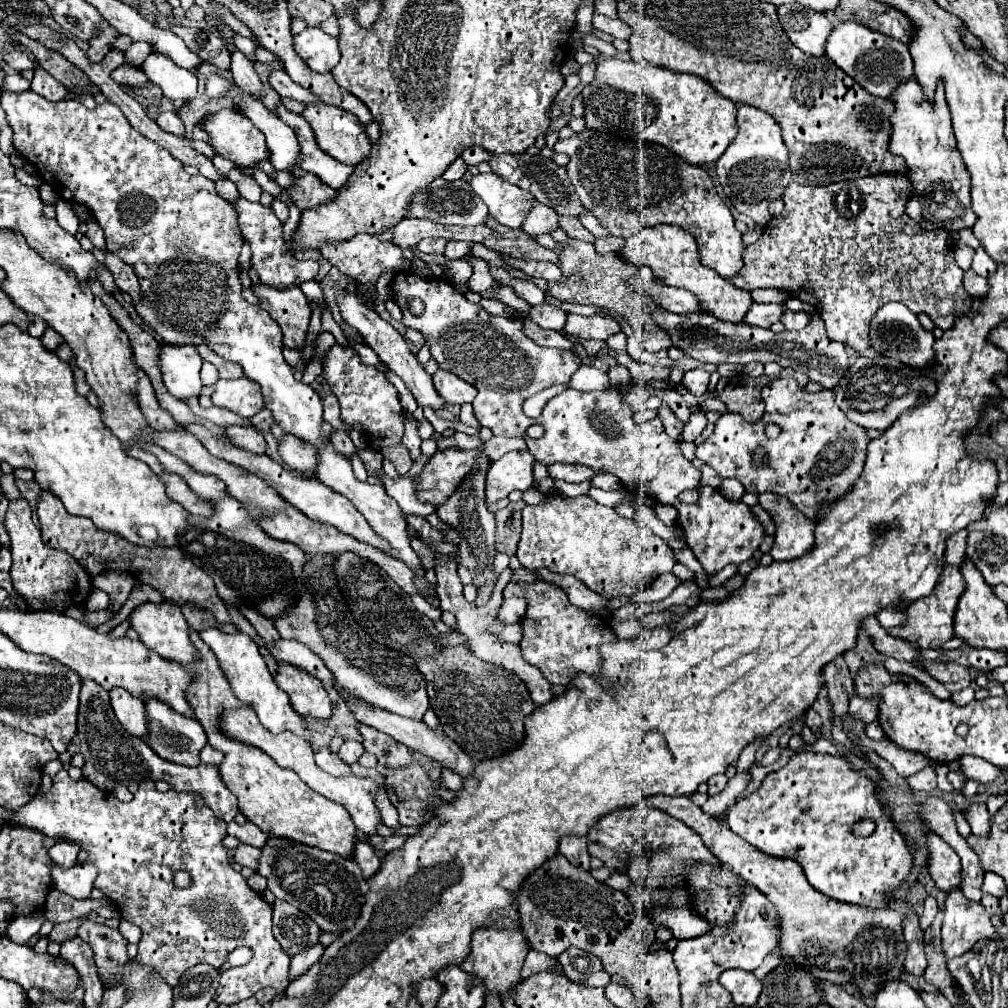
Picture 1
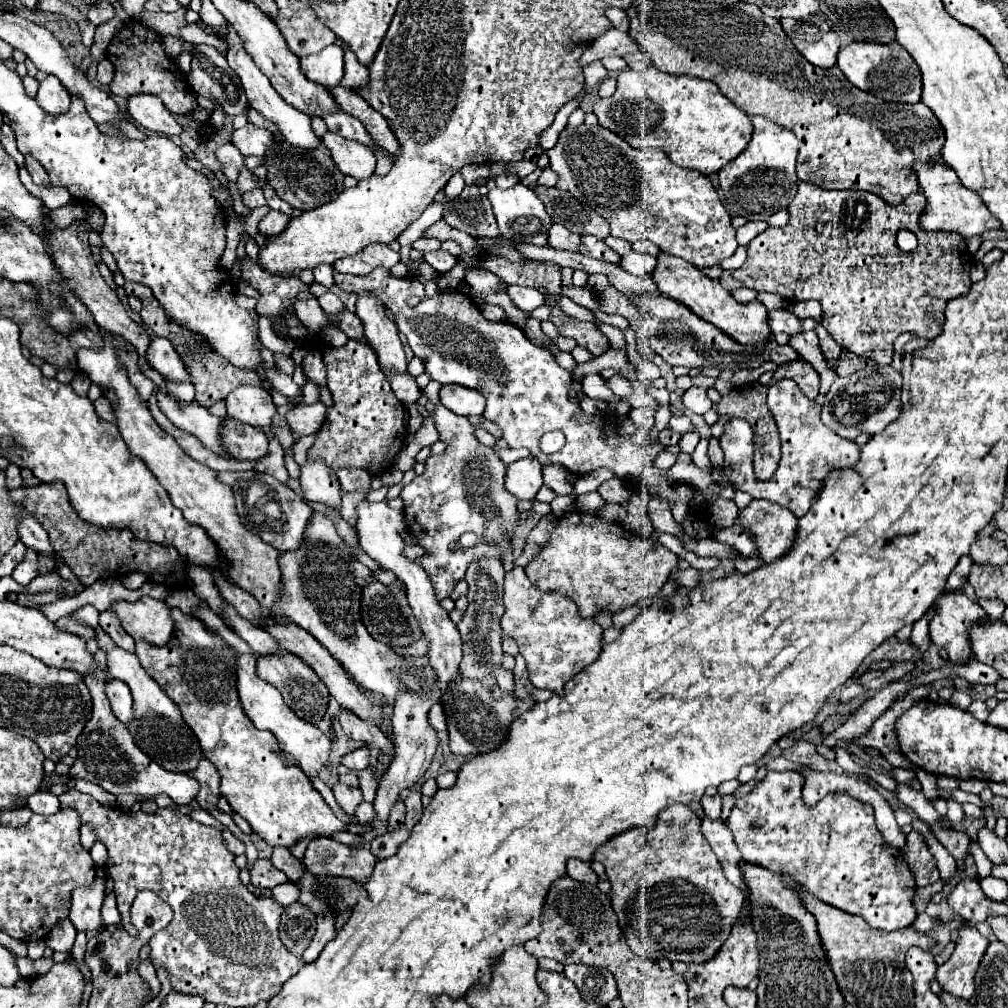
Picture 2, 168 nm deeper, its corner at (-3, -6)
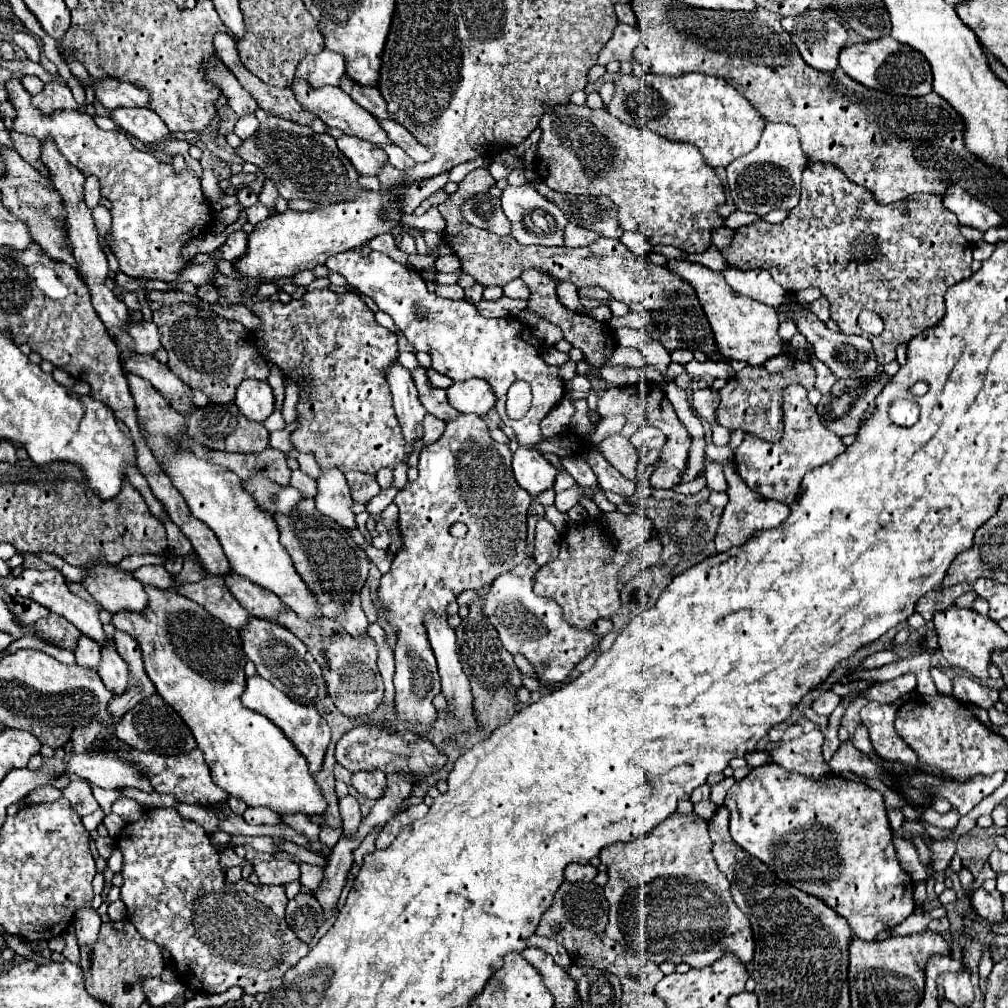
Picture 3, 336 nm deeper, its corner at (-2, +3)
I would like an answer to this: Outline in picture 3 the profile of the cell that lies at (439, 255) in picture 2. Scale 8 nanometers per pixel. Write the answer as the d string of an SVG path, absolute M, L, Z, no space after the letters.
M444 255L444 257L438 257L434 267L440 271L440 273L452 273L456 269L460 269L460 259L456 255Z

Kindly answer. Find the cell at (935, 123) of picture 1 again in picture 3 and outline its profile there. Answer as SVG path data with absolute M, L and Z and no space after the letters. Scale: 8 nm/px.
M950 183L944 197L942 197L944 207L954 213L960 221L960 225L968 225L980 231L988 231L990 227L1004 227L1006 221L1000 219L996 211L980 203L974 195L964 191L960 185Z

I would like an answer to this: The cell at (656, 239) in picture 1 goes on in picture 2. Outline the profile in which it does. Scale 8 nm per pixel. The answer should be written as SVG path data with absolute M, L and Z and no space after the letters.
M661 252L659 264L653 272L653 280L661 294L683 302L699 318L703 318L705 322L711 322L723 334L727 334L729 338L733 338L735 342L739 342L743 346L765 346L773 336L769 330L769 324L767 324L767 308L759 300L751 300L747 304L735 302L733 296L719 284L719 280L707 278L701 270L697 270L693 264L689 264L681 258Z

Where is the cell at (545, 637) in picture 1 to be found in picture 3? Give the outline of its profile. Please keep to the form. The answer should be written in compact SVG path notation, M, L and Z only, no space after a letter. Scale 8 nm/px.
M526 557L520 565L516 565L512 571L506 571L504 575L496 577L492 583L492 589L488 593L488 599L484 603L484 615L488 621L498 629L502 645L510 653L520 653L528 659L528 663L534 667L536 677L540 685L552 687L556 683L564 683L572 669L598 647L600 639L592 629L576 629L572 627L558 603L548 597L540 597L532 591L534 585L534 573L538 565L532 557Z

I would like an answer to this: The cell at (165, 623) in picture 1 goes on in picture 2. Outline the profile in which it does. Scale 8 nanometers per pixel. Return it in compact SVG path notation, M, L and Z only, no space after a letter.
M141 596L137 602L119 600L111 608L121 620L121 626L135 640L149 640L151 644L167 644L173 634L173 620L169 606L151 596Z

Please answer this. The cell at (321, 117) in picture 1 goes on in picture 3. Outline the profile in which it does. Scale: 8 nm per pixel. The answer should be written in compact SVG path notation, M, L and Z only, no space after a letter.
M342 135L336 145L350 159L360 175L376 175L386 163L386 153L372 143L362 141L360 137Z

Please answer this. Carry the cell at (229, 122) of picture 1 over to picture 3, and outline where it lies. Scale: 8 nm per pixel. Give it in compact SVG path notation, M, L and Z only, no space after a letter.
M246 115L246 117L240 117L236 121L236 127L234 127L234 133L240 137L240 139L248 139L250 135L254 135L258 131L258 119L254 115Z

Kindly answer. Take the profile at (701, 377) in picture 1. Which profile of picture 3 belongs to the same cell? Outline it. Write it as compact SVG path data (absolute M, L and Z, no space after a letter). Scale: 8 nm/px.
M698 389L698 391L692 393L692 407L694 407L694 411L702 419L706 419L708 423L716 421L714 419L714 411L716 411L718 403L720 403L720 397L718 397L718 393L714 389Z

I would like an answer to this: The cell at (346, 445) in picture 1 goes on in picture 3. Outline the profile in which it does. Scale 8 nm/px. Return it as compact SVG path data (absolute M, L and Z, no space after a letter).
M348 471L346 481L350 485L352 499L358 501L358 503L366 505L374 495L380 493L380 487L378 487L374 475L368 475L368 473L362 473L362 471Z

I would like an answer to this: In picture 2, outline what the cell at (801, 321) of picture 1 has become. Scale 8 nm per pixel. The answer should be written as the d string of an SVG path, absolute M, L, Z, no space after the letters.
M803 332L801 336L793 336L789 338L789 346L795 348L795 352L799 354L799 358L807 364L811 364L819 376L821 376L821 394L827 394L831 384L835 382L835 370L829 366L829 362L825 360L821 348L819 348L819 340L815 332Z

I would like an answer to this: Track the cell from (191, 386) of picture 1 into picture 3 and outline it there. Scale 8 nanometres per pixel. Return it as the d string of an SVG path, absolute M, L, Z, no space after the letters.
M128 323L130 337L136 343L136 353L140 355L154 355L158 349L162 349L160 343L160 331L156 323Z

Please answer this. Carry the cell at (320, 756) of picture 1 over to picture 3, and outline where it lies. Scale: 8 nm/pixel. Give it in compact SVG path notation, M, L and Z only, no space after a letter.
M346 795L346 797L340 797L340 813L342 813L342 819L344 819L344 835L352 835L358 825L360 825L360 805L356 801L354 795Z

